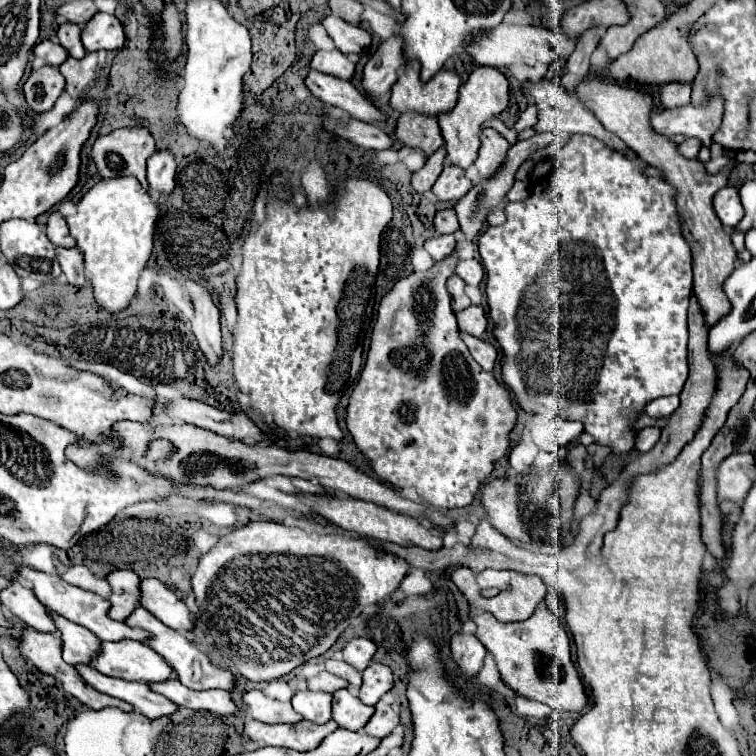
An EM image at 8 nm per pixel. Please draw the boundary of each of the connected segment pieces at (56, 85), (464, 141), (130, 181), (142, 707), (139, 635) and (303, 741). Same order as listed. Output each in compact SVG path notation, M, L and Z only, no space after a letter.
M45 65L41 69L31 71L29 79L23 85L23 95L31 111L45 113L53 109L63 89L65 89L65 79L59 73L59 69Z
M475 67L469 73L467 81L459 87L457 105L451 111L439 115L439 127L443 131L445 147L447 147L447 163L467 169L477 159L477 151L481 145L479 141L481 123L499 115L507 107L507 101L509 101L509 83L499 69Z
M131 175L99 181L77 203L77 213L67 217L71 235L85 255L85 271L93 285L95 299L103 309L115 313L125 309L133 299L139 273L153 249L157 217L157 201L153 201L149 191Z
M75 665L81 671L81 677L95 687L97 691L123 699L135 707L135 711L143 713L147 719L159 719L165 715L173 715L177 705L171 703L167 697L155 693L147 683L127 683L123 679L111 679L89 665Z
M23 567L21 569L21 577L33 581L35 585L35 595L37 599L49 607L53 613L77 623L77 625L83 625L87 627L89 631L93 631L99 639L103 641L123 641L123 639L133 639L133 641L149 641L151 639L151 633L145 631L145 629L137 629L137 627L129 627L127 623L121 623L121 621L113 621L109 617L109 609L111 609L111 603L107 599L103 599L101 595L97 593L91 593L91 591L85 591L85 589L79 589L75 585L69 585L65 579L61 579L59 575L49 575L49 573L41 573L41 571L35 571L35 569L29 569L29 567Z
M331 719L325 725L299 721L295 725L265 725L259 721L249 721L245 725L245 735L259 745L287 747L293 751L311 751L337 729L339 725Z

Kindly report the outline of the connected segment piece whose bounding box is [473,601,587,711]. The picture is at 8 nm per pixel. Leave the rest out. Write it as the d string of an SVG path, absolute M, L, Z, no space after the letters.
M543 601L527 621L501 623L491 613L479 613L473 619L477 623L475 635L493 653L501 679L527 699L545 703L553 709L581 711L587 705L585 685L567 655L567 631L561 627L553 609Z

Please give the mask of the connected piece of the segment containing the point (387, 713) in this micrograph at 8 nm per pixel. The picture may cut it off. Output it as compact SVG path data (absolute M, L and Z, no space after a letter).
M379 701L375 705L375 715L369 719L367 727L363 731L367 731L367 735L373 737L387 737L395 727L399 725L399 715L391 709L391 705L387 705L385 701Z

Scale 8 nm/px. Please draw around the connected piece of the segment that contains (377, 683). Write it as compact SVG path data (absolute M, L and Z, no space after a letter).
M371 663L363 671L363 685L359 689L359 699L365 705L375 705L383 693L387 693L393 687L393 673L387 665Z

